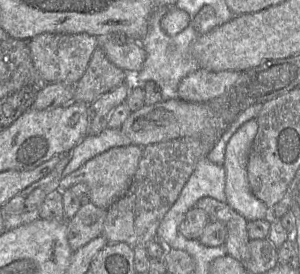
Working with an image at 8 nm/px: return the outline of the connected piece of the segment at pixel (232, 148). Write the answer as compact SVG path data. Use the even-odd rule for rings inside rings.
M257 119L243 124L227 143L223 163L226 171L226 202L247 221L268 219L270 216L270 210L264 202L252 193L247 176L248 157L257 130Z

